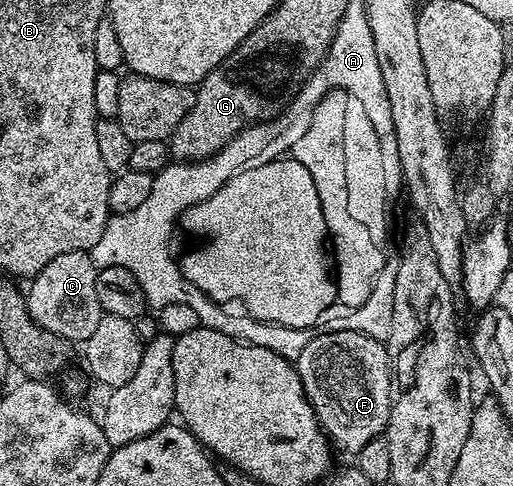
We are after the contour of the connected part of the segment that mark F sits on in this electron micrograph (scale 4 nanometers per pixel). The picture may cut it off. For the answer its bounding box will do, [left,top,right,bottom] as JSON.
[296,330,390,456]

